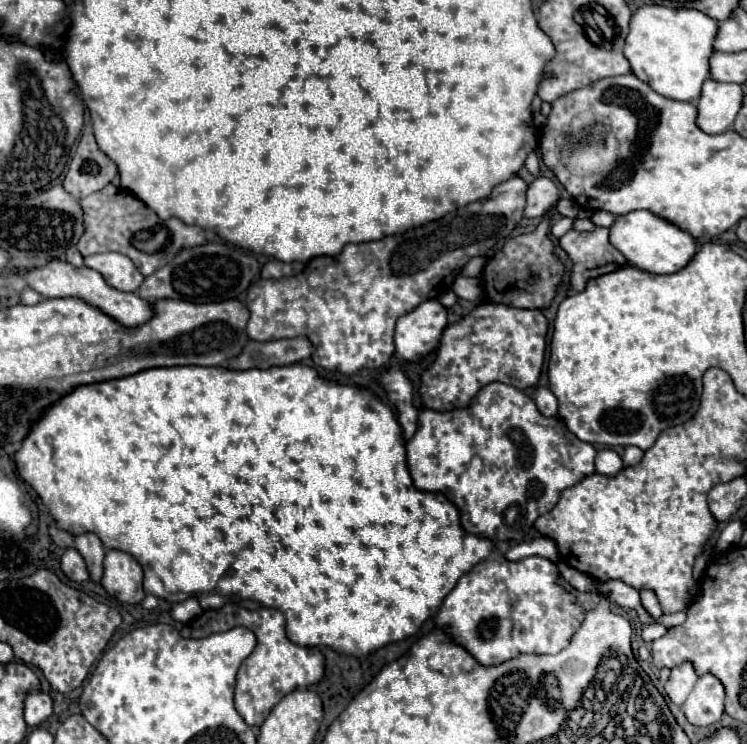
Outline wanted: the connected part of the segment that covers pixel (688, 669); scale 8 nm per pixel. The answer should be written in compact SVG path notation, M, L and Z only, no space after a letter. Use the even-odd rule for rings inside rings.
M685 661L685 663L681 663L681 665L671 669L671 677L665 683L665 693L669 695L669 699L673 703L681 705L687 699L689 691L693 689L695 681L697 681L695 669L693 669L693 665L689 661Z

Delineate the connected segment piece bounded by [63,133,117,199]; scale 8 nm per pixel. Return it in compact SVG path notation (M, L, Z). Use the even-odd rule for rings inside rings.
M89 133L83 135L77 145L63 187L75 199L83 199L85 195L101 191L107 183L115 179L115 175L117 175L117 165L111 159L107 159L105 153L99 151L95 137ZM85 161L87 161L87 171L85 171Z

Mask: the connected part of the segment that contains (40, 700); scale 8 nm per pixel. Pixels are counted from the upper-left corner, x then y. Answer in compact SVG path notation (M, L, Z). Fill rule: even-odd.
M37 691L29 693L25 699L25 723L29 727L39 727L43 721L47 721L53 713L53 701L47 693Z

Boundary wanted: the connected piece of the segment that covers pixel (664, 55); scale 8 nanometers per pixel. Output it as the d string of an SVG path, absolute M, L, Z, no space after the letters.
M641 5L629 23L629 35L625 39L625 57L631 63L631 71L645 81L653 91L677 101L691 101L701 95L701 85L709 77L709 57L713 53L713 37L717 23L697 9L669 9L663 5Z

